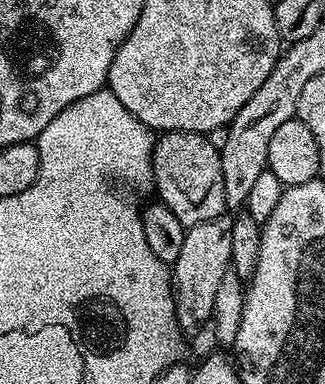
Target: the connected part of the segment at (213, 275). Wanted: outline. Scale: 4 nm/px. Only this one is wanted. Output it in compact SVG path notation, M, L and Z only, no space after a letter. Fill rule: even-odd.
M219 216L210 222L196 223L184 233L178 258L172 265L172 291L175 298L176 321L187 337L198 333L211 321L216 293L223 288L231 269L231 235L233 219Z

